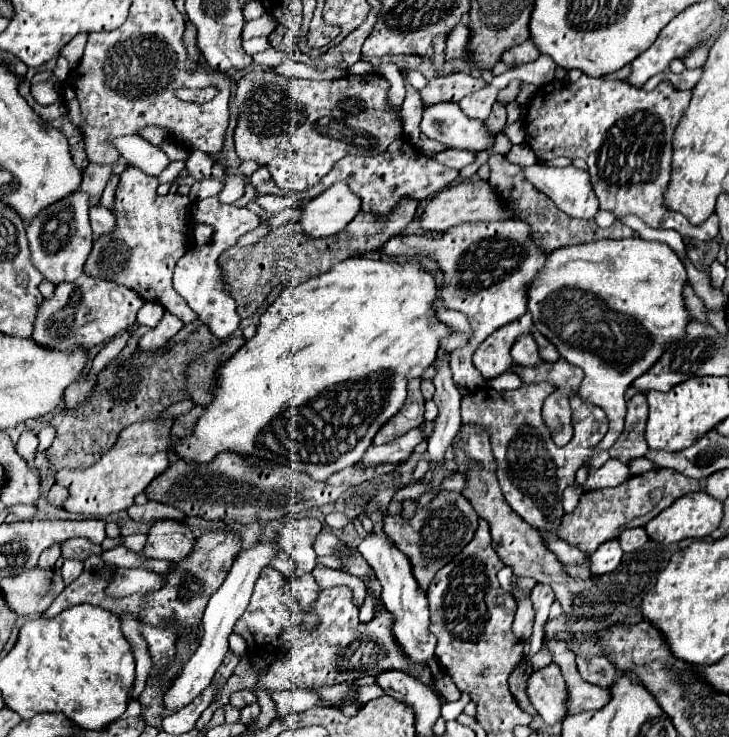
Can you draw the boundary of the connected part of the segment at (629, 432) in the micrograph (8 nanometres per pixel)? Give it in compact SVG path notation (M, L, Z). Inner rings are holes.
M638 393L628 401L628 413L626 423L620 439L610 447L610 457L618 459L622 463L630 463L632 459L644 457L648 447L644 441L644 429L646 429L646 415L648 415L648 403L646 395Z

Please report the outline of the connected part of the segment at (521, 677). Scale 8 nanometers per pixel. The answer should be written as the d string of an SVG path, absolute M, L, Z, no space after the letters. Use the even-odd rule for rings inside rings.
M523 660L510 674L508 683L512 694L516 698L518 705L520 705L520 708L534 716L536 715L536 710L525 694L526 681L532 671L530 663Z

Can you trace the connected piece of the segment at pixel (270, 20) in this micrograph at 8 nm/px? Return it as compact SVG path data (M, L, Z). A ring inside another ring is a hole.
M264 13L262 17L248 21L242 31L242 39L252 39L252 37L268 37L276 29L276 19L270 13Z

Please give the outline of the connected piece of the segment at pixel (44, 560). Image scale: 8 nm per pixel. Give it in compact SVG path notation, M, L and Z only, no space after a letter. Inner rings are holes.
M58 545L58 547L50 547L50 549L46 549L46 551L40 555L38 567L42 567L42 569L52 569L54 563L58 561L58 557L60 557L60 545Z

